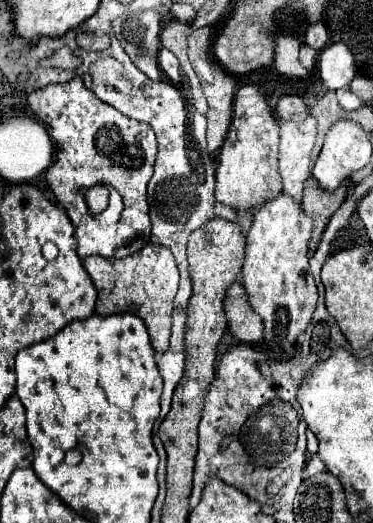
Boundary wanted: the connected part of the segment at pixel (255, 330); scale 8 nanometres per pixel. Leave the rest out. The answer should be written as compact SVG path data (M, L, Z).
M232 283L228 287L224 297L224 313L228 317L228 329L236 339L242 343L256 343L262 339L262 319L252 311L242 283Z

